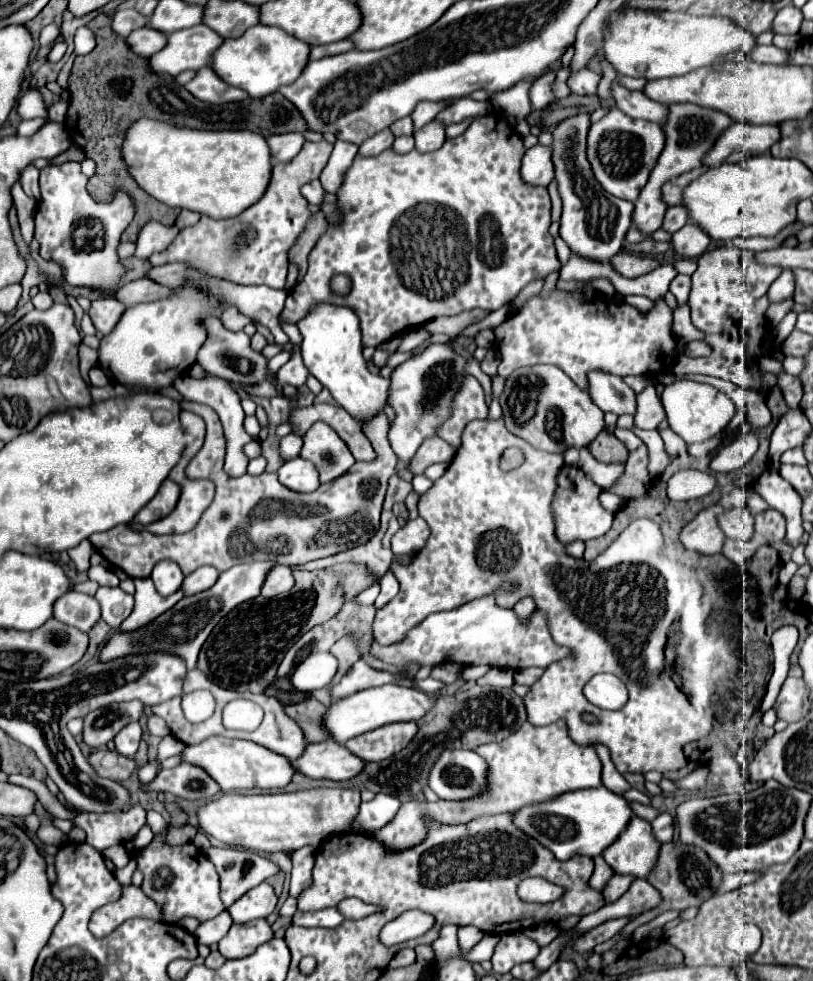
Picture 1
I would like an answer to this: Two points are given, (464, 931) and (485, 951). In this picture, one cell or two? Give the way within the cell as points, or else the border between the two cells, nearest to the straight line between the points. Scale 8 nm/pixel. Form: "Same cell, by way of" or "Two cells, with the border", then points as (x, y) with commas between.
Two cells, with the border (463, 954), (470, 952), (473, 949), (473, 947), (483, 939), (484, 933)

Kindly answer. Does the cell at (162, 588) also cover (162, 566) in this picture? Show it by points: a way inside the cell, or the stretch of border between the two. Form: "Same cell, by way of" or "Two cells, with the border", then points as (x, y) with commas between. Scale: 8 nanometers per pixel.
Same cell, by way of (165, 577)

